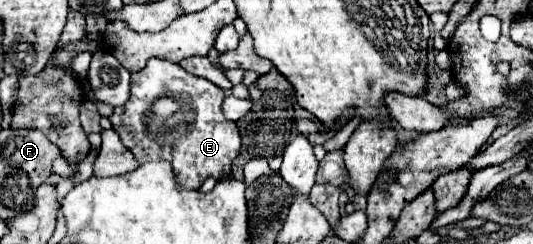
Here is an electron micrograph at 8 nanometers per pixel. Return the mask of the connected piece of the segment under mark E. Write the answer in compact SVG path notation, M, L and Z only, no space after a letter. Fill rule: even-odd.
M153 57L141 71L131 75L131 99L125 105L115 107L109 119L123 145L135 155L139 165L161 159L171 161L177 181L185 189L199 189L207 177L213 177L217 181L227 179L231 173L231 163L241 149L237 125L233 121L227 121L221 113L223 97L223 91L211 81L189 75L185 69L171 61ZM159 97L171 97L179 103L185 103L187 99L187 105L191 107L191 121L181 123L179 127L167 127L161 123L161 119L151 111L153 103Z

